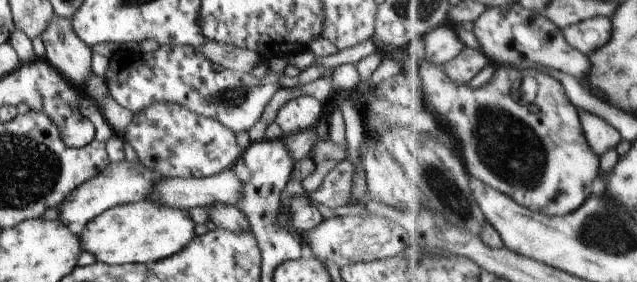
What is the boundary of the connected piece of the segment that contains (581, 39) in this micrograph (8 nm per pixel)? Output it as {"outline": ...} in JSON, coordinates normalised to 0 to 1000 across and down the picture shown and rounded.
{"outline":[[[932,64],[884,106],[890,149],[900,167],[914,177],[917,191],[929,199],[951,156],[958,156],[964,128],[964,92],[958,64]]]}

